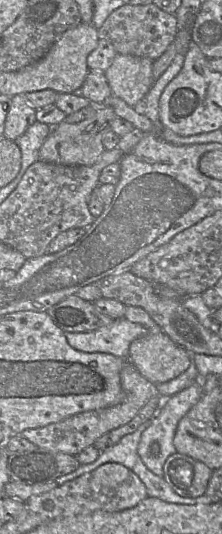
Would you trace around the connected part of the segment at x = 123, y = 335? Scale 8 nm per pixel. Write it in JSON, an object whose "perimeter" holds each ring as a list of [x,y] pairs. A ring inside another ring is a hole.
{"perimeter":[[[125,318],[114,320],[108,326],[89,332],[65,332],[68,344],[76,350],[87,353],[108,353],[126,361],[129,359],[130,344],[146,334],[145,327]]]}

